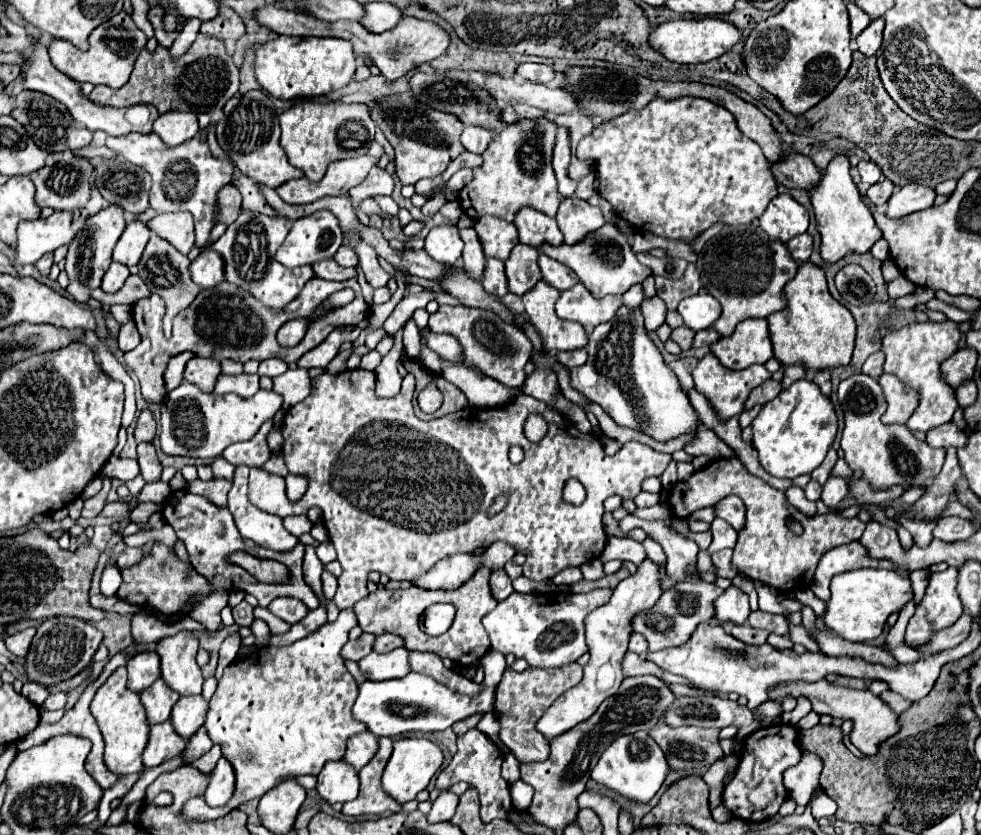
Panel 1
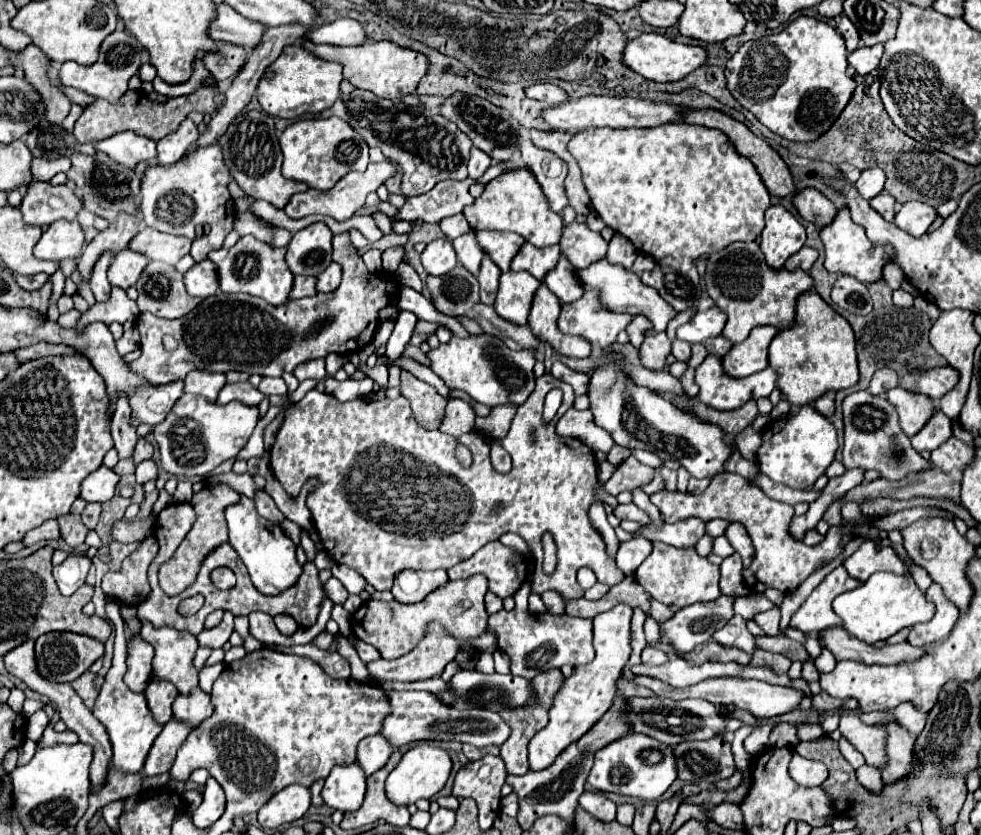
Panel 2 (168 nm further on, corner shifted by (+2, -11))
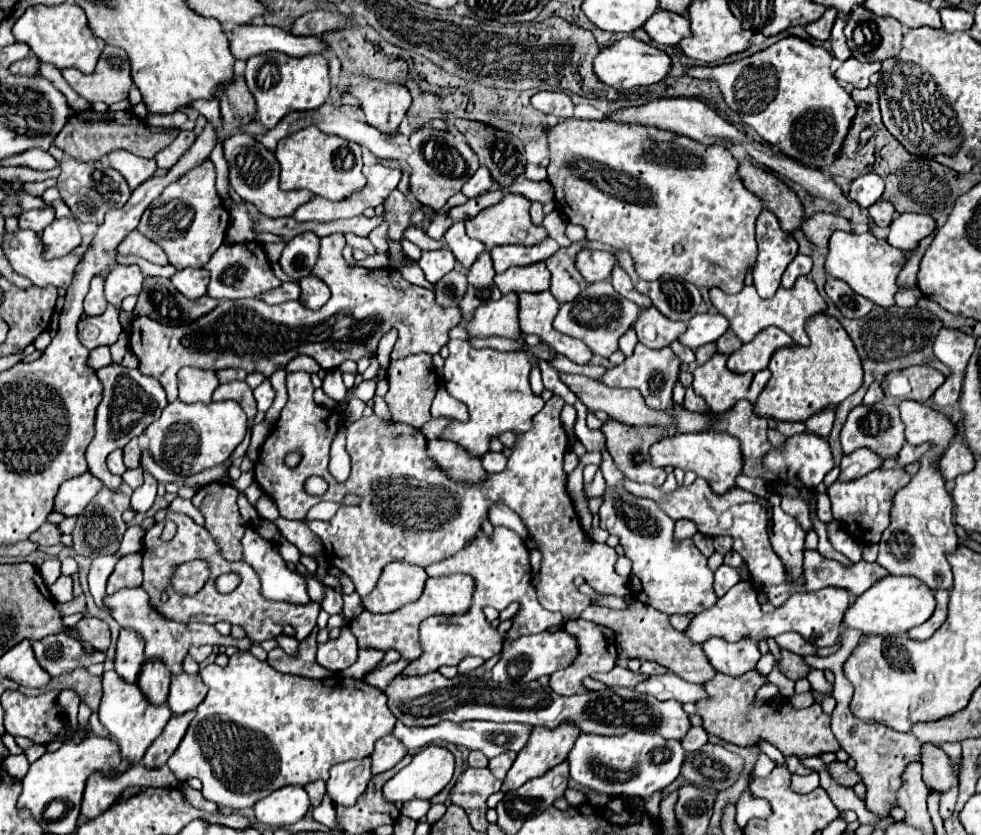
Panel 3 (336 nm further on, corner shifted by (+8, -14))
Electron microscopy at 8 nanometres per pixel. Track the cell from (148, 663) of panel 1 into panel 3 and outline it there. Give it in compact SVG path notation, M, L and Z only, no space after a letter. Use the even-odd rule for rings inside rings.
M121 628L115 654L115 672L127 682L137 682L143 662L143 638L131 628Z

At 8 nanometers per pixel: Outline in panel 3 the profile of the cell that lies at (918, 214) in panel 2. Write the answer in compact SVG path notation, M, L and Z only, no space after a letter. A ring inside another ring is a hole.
M899 214L891 222L887 242L905 252L915 250L919 242L935 230L935 220L927 214Z

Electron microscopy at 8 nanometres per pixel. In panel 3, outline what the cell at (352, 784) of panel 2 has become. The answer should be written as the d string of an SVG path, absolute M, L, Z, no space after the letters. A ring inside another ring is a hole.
M371 758L341 762L331 768L327 794L331 796L333 804L351 806L365 792L371 776Z

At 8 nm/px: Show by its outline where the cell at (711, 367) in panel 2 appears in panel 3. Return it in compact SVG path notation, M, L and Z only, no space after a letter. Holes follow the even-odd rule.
M717 352L709 362L705 362L703 366L697 366L695 372L693 372L693 390L695 390L697 396L701 396L707 402L707 406L711 408L713 414L727 412L741 398L747 398L749 402L755 402L757 396L761 394L761 390L765 388L767 380L771 378L769 370L761 370L757 374L751 374L751 372L747 372L747 374L735 374L725 364L727 364L727 356Z

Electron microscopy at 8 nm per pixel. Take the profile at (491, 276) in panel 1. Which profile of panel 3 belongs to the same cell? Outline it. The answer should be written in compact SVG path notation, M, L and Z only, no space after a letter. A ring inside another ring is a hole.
M485 250L483 254L477 256L475 264L467 272L467 292L465 292L465 296L459 304L461 312L465 314L463 316L465 320L471 320L473 312L479 306L483 306L485 302L501 298L501 292L497 290L497 286L493 282L493 276L495 276L493 260L491 260L489 252Z

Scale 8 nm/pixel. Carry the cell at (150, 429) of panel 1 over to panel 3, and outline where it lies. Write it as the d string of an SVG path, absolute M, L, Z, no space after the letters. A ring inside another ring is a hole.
M133 438L133 440L123 448L123 464L125 464L127 468L139 468L139 460L141 460L139 440Z

